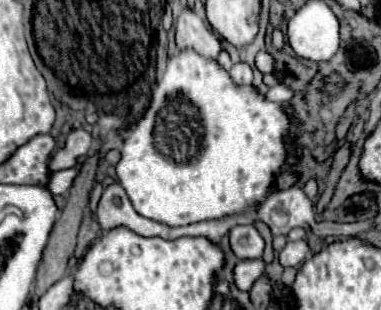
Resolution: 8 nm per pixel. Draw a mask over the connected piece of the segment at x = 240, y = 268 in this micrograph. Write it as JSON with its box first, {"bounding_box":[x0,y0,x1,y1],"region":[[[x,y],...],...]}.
{"bounding_box":[234,260,264,292],"region":[[[242,260],[234,266],[234,284],[248,292],[252,284],[262,276],[264,272],[264,262],[262,260]]]}

